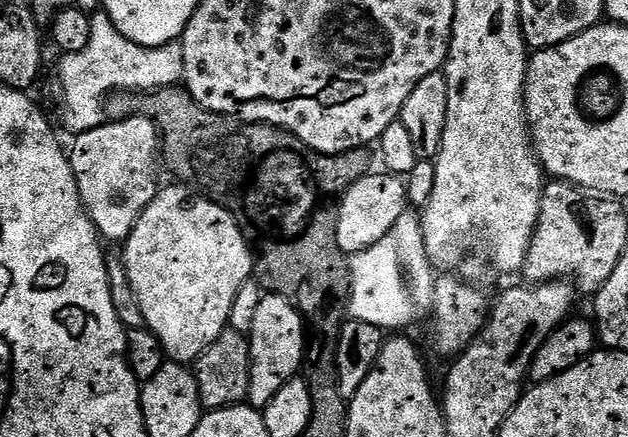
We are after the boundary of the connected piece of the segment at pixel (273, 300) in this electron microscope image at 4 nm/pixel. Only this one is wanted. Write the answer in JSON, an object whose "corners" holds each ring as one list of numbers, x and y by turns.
{"corners":[[266,292,254,306,254,315,250,318,250,379,246,402,261,412,293,378,299,377,308,354,308,326,302,313,290,303,283,294]]}

